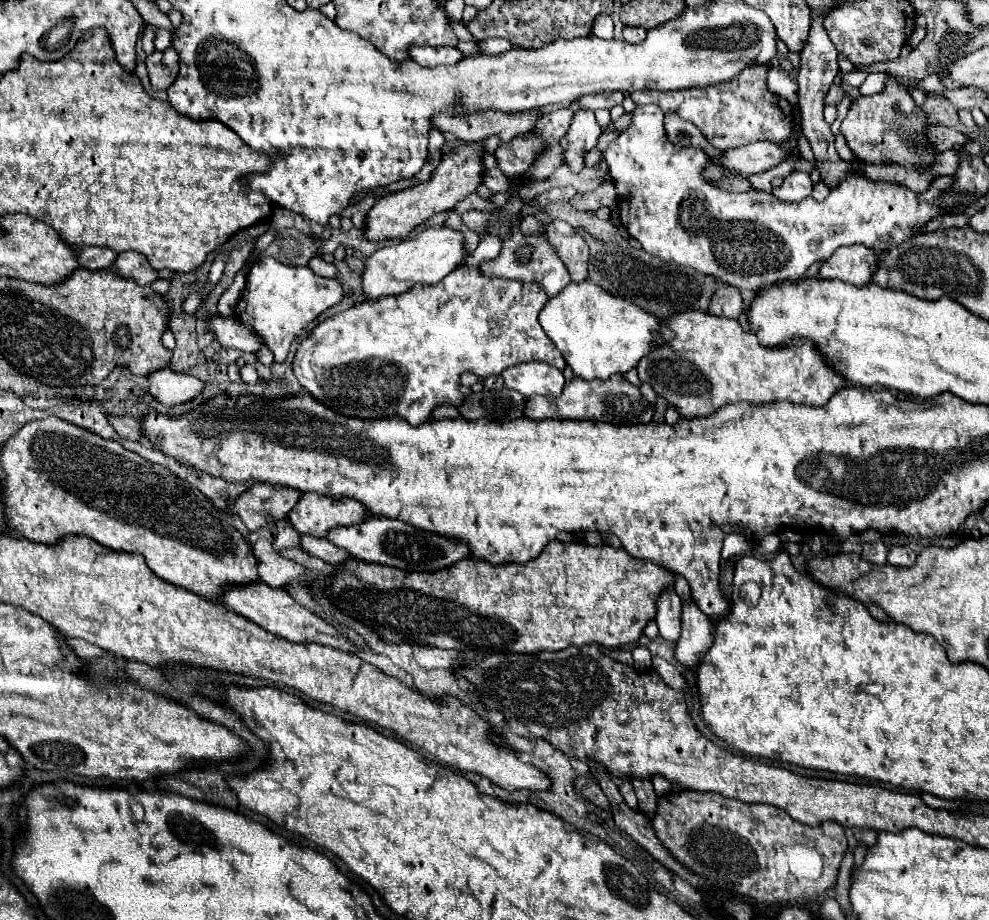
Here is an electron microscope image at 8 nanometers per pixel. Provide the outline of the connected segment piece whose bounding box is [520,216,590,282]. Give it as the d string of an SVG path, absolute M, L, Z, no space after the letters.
M524 216L520 222L520 232L522 234L544 234L548 244L556 250L564 266L568 268L572 282L584 282L588 276L588 260L590 260L590 250L584 238L568 224L562 220L552 220L548 224L542 224L534 216Z

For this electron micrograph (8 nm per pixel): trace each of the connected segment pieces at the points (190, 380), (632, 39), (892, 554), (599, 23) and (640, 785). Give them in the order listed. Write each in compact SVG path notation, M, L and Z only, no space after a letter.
M170 366L150 372L148 384L150 384L150 394L154 396L154 400L164 404L168 410L178 404L190 402L206 388L206 384L200 378L174 372Z
M624 28L624 40L630 44L640 44L646 38L644 28Z
M892 546L888 552L888 564L892 566L912 566L912 550L908 546Z
M602 14L602 16L596 16L594 20L594 26L592 26L592 34L602 38L602 40L612 40L612 30L614 30L614 24L612 24L612 18Z
M632 780L632 786L634 786L634 792L638 796L638 802L640 802L640 810L652 818L654 812L656 812L656 802L658 802L658 796L654 792L654 786L650 780Z

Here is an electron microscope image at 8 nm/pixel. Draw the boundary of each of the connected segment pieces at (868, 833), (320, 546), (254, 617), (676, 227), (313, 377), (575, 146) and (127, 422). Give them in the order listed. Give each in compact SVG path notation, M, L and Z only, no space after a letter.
M854 830L854 836L858 842L866 844L866 848L872 848L876 844L876 838L878 838L878 834L874 830Z
M302 536L300 538L300 544L306 552L314 554L314 556L320 556L322 560L330 562L330 564L344 564L346 560L350 560L350 554L344 550L344 548L338 548L336 544L332 544L330 540L326 538L314 538L314 536Z
M248 584L248 586L236 586L236 588L226 588L224 594L224 606L250 618L252 622L256 622L258 626L262 626L264 630L278 634L280 638L286 638L290 642L316 642L316 644L324 644L342 652L358 652L358 648L346 638L342 636L330 622L326 622L324 618L316 616L314 612L310 612L308 608L300 606L286 590L282 588L272 588L268 584Z
M654 104L638 106L632 116L630 126L604 150L604 160L618 192L620 220L624 228L642 244L648 254L672 264L696 268L698 272L716 276L718 280L740 290L756 292L784 280L798 282L814 262L826 262L840 246L864 244L874 252L896 248L904 240L914 238L918 230L936 216L946 212L958 214L968 206L952 204L950 208L942 208L940 198L936 198L932 204L922 202L920 194L904 184L870 180L860 172L848 174L822 202L816 202L812 196L800 202L782 202L768 192L732 194L704 182L702 168L710 164L706 154L696 148L676 148L668 142L664 132L664 112L660 112L660 108Z
M486 236L480 240L472 256L468 256L468 260L440 284L416 284L398 296L364 300L324 320L300 344L294 358L294 376L316 400L342 416L368 420L400 416L412 426L418 426L432 416L436 406L460 406L464 402L464 394L460 392L462 372L474 372L480 378L488 378L492 374L502 374L504 368L532 360L542 360L558 370L564 370L564 356L544 334L538 322L538 314L548 302L544 288L538 282L506 280L484 276L480 272L480 264L494 260L500 250L502 242L496 236Z
M578 110L566 132L568 148L564 150L564 162L578 174L584 168L584 154L598 144L602 128L598 126L592 110Z
M124 418L124 420L112 420L110 422L114 428L116 428L116 432L122 436L122 438L128 438L128 440L146 440L144 438L144 434L142 434L142 426L140 426L140 420L136 420L136 418Z

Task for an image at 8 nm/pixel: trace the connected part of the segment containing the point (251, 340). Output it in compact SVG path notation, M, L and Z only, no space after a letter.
M212 316L206 322L206 328L216 336L216 340L220 340L224 348L238 348L242 352L258 352L262 348L262 338L250 328L244 328L236 316Z

